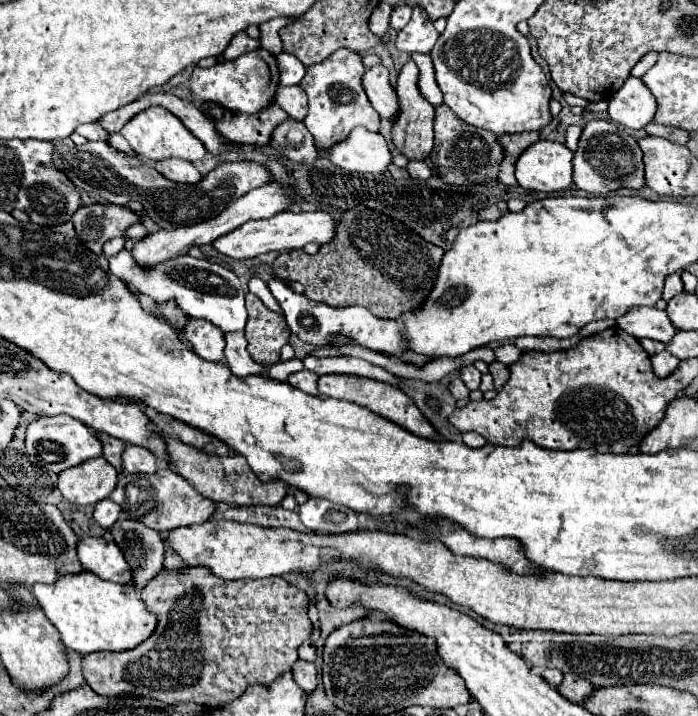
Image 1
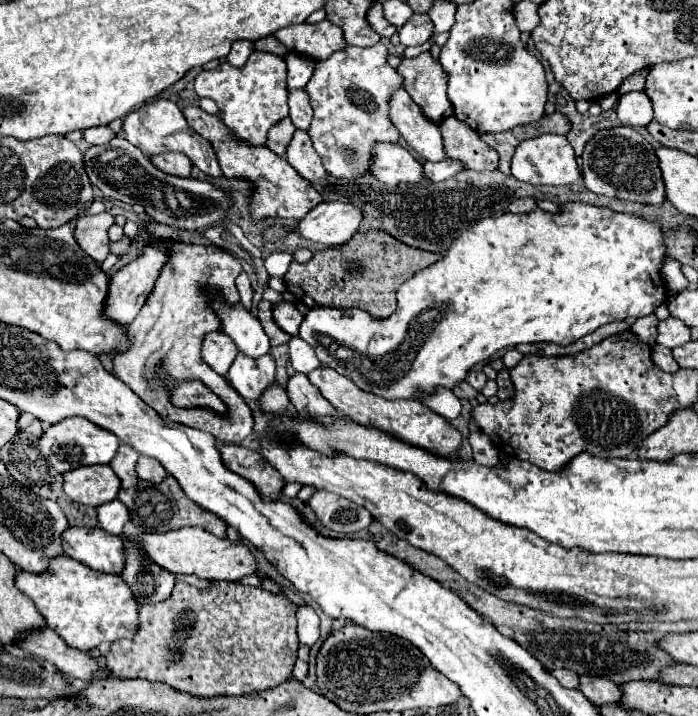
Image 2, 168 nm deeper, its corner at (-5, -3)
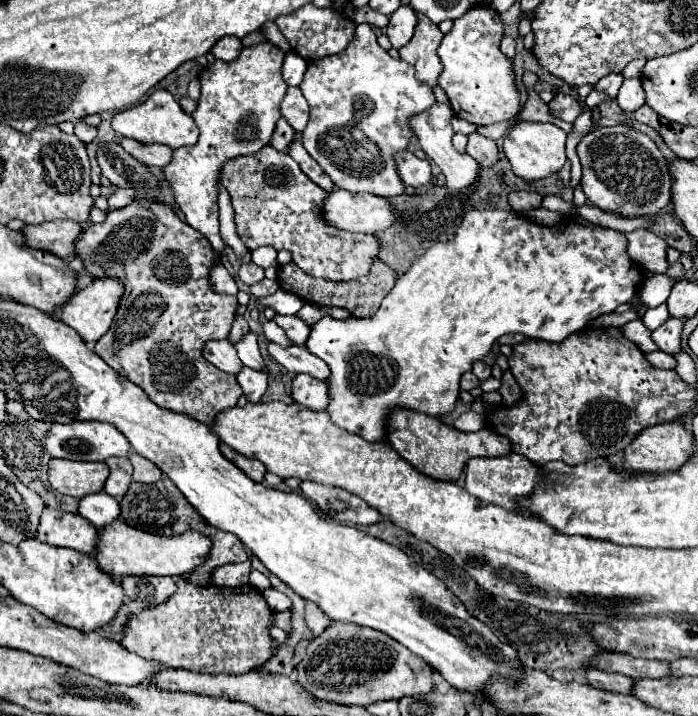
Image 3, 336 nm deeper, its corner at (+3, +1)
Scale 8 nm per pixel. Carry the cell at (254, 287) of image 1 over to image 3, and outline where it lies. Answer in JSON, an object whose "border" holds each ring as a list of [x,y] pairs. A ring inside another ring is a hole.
{"border":[[[276,315],[274,323],[284,329],[284,333],[288,335],[288,339],[294,345],[304,345],[306,343],[310,327],[304,321],[300,321],[298,315]]]}

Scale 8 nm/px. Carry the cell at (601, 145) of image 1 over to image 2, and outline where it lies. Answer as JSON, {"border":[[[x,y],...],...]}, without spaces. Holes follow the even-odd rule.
{"border":[[[614,127],[598,131],[584,147],[582,175],[586,187],[596,195],[616,197],[624,201],[660,205],[666,199],[662,171],[654,147],[632,127]]]}

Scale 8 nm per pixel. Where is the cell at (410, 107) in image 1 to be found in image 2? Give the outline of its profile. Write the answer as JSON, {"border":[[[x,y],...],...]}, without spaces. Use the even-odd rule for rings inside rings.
{"border":[[[424,51],[414,59],[402,59],[398,71],[404,77],[404,89],[422,107],[424,115],[438,121],[450,107],[446,97],[448,75],[440,61],[434,59],[430,51]]]}

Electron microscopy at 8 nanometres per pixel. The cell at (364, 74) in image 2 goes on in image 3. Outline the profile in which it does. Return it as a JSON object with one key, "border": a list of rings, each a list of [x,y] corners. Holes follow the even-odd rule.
{"border":[[[358,25],[356,37],[348,47],[336,55],[326,55],[308,65],[300,89],[310,105],[310,121],[304,129],[304,147],[318,161],[324,173],[334,181],[336,187],[350,193],[374,193],[374,195],[402,195],[404,183],[396,175],[392,155],[404,151],[412,131],[408,127],[408,117],[426,111],[436,97],[428,85],[420,85],[414,77],[414,67],[402,59],[392,59],[376,41],[370,25]]]}

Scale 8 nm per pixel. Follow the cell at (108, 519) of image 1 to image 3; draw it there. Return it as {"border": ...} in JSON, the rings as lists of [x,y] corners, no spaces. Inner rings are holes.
{"border":[[[100,491],[100,493],[94,493],[94,495],[82,497],[78,513],[84,519],[88,519],[94,527],[104,527],[104,525],[112,523],[114,519],[118,519],[120,505],[112,495]]]}

